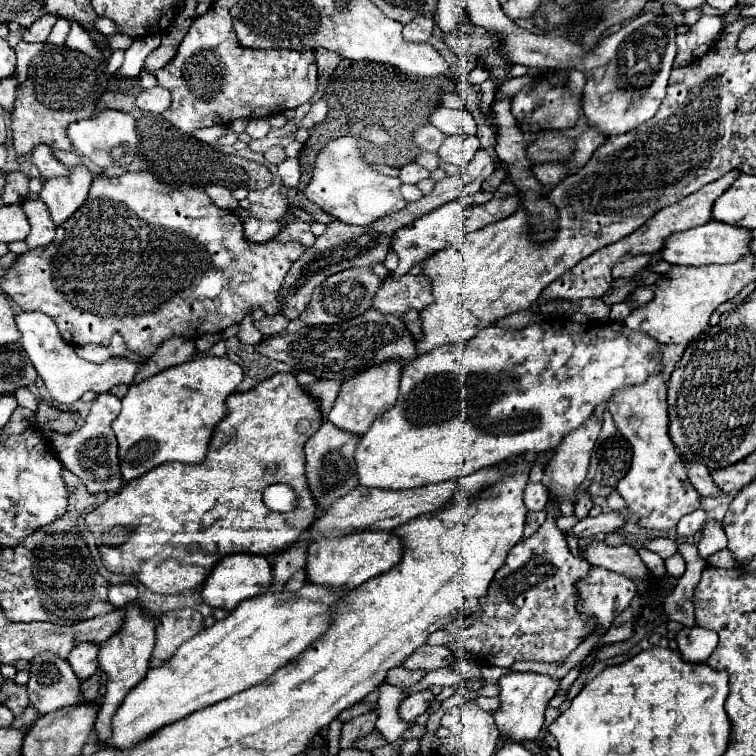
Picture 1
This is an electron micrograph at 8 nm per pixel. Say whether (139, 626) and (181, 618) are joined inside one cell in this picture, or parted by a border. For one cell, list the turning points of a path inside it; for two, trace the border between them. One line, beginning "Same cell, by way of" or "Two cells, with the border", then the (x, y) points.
Two cells, with the border (150, 668), (151, 655), (153, 654), (156, 641), (156, 622)

